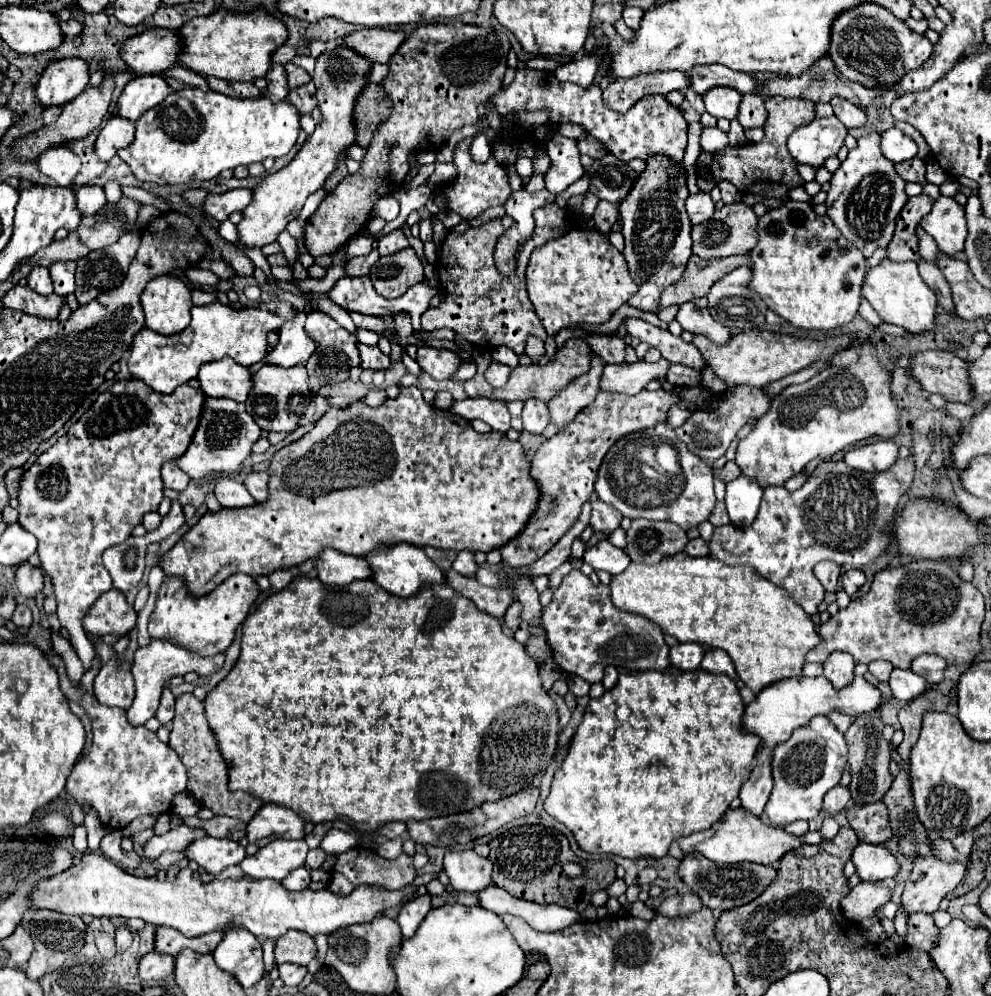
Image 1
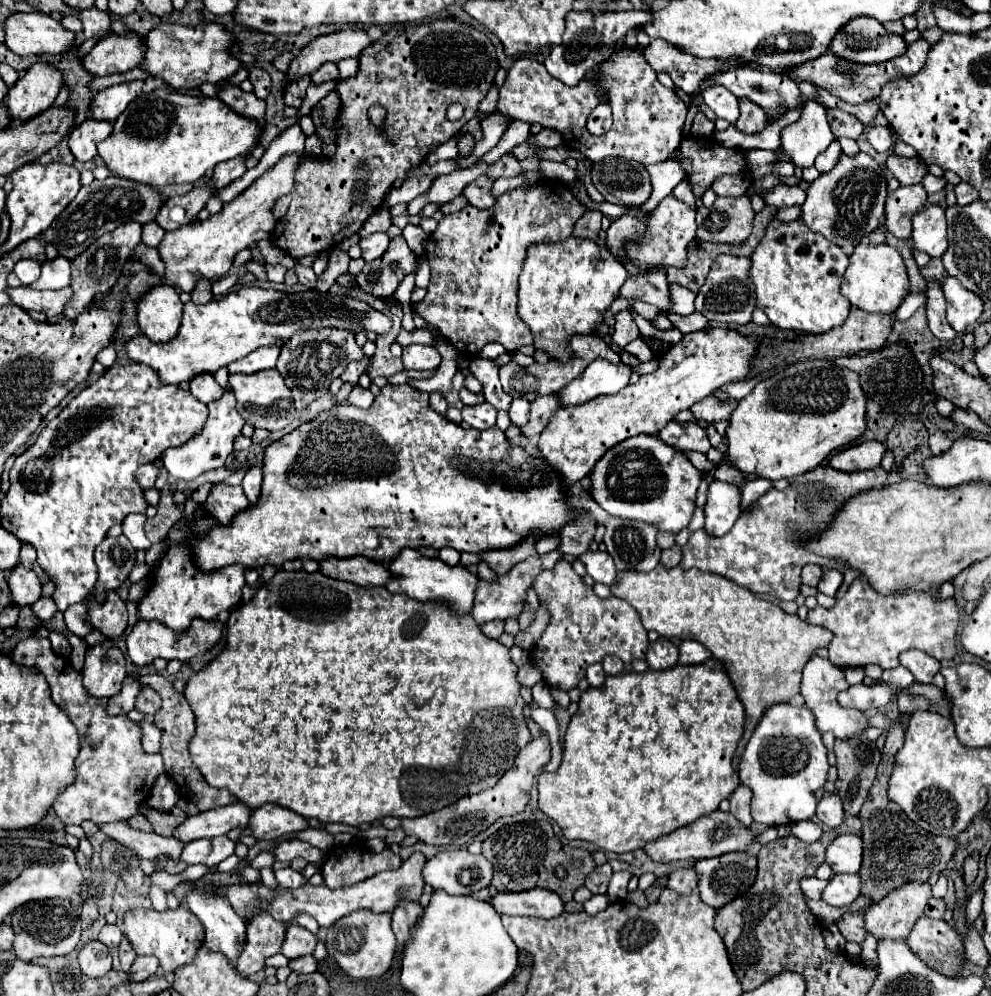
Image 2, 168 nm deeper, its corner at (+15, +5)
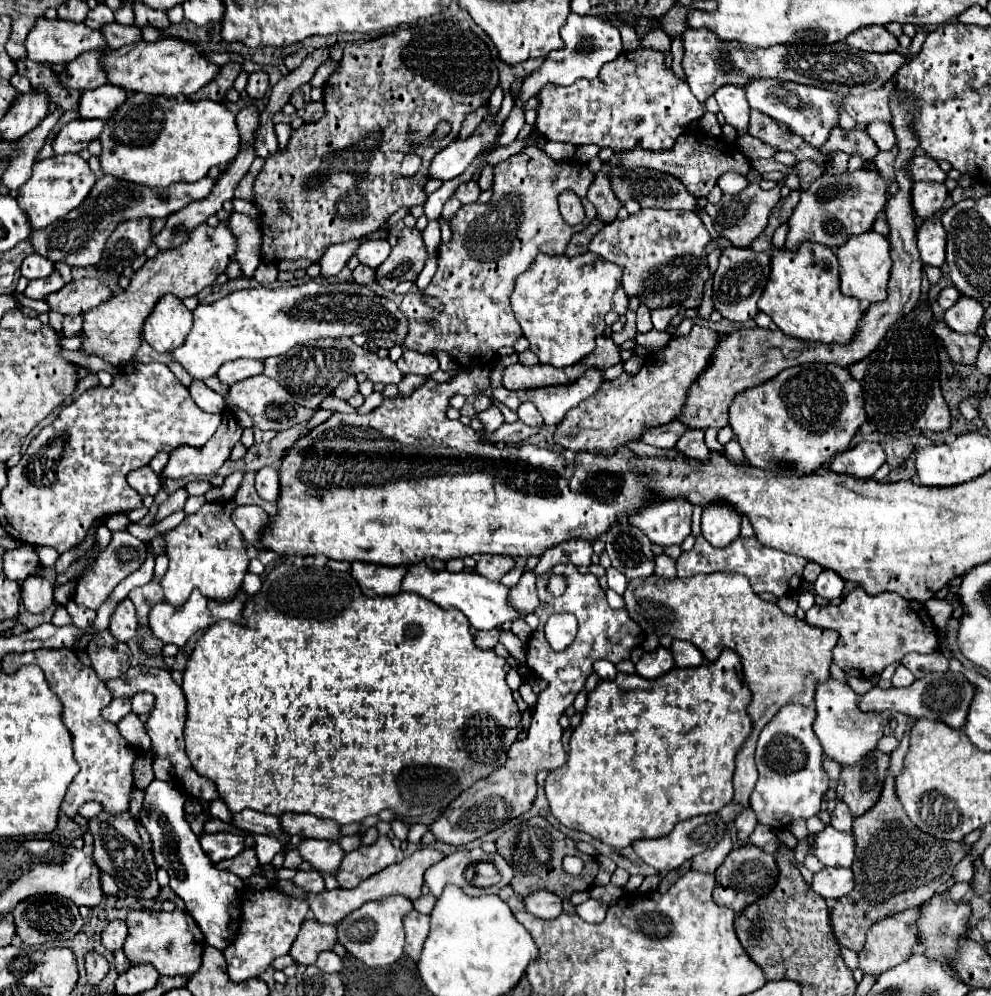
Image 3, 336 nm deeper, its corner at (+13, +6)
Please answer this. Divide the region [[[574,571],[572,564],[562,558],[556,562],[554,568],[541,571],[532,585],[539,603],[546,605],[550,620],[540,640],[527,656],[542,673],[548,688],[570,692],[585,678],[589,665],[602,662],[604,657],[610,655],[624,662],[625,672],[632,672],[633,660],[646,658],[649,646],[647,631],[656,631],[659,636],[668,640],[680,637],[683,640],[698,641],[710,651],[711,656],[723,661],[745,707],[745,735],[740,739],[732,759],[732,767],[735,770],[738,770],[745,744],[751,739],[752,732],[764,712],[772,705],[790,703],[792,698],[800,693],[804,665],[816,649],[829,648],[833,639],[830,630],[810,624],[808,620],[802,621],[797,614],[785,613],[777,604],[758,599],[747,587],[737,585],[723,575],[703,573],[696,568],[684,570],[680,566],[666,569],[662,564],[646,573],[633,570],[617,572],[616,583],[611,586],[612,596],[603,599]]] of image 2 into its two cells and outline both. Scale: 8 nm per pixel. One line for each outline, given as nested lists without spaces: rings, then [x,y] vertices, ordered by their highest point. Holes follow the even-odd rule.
[[[562,558],[556,562],[554,568],[541,571],[536,576],[532,589],[536,591],[539,603],[546,605],[550,620],[538,643],[527,653],[529,661],[534,663],[542,673],[543,681],[548,688],[562,689],[567,692],[577,688],[580,680],[587,675],[589,665],[602,662],[606,656],[618,657],[624,662],[625,672],[632,672],[633,660],[644,660],[649,646],[647,629],[643,627],[638,611],[630,603],[618,597],[610,596],[606,599],[599,597],[593,587],[586,585],[583,578],[574,571],[572,564]]]
[[[658,564],[649,572],[624,571],[617,572],[616,583],[611,586],[613,597],[627,601],[638,611],[641,623],[647,631],[656,631],[659,636],[668,638],[680,637],[683,640],[698,641],[715,659],[723,661],[727,673],[731,676],[736,691],[745,707],[745,735],[738,743],[738,748],[732,759],[732,767],[738,770],[741,754],[745,744],[751,739],[754,728],[763,717],[764,712],[772,705],[790,703],[792,698],[801,691],[803,668],[816,649],[829,648],[833,633],[818,625],[802,621],[796,614],[785,613],[777,604],[758,599],[756,594],[747,587],[737,585],[724,577],[714,573],[703,573],[692,568],[684,570],[680,566],[666,569]]]

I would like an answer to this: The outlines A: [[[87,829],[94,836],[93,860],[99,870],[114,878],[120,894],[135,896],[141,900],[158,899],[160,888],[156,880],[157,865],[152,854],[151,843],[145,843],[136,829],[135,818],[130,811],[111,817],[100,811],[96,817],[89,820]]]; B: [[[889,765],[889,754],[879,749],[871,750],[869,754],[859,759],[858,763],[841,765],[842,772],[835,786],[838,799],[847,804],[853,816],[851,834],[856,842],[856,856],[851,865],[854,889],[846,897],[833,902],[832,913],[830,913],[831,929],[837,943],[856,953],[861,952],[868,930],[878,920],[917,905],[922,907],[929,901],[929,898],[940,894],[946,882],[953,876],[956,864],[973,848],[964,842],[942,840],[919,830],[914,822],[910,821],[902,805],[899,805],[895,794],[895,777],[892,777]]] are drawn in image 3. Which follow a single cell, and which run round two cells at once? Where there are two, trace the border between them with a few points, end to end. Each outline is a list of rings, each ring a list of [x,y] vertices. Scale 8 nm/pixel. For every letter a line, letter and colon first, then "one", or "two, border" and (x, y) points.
A: one
B: two, border (888, 769), (884, 773), (879, 797), (864, 813), (853, 817)

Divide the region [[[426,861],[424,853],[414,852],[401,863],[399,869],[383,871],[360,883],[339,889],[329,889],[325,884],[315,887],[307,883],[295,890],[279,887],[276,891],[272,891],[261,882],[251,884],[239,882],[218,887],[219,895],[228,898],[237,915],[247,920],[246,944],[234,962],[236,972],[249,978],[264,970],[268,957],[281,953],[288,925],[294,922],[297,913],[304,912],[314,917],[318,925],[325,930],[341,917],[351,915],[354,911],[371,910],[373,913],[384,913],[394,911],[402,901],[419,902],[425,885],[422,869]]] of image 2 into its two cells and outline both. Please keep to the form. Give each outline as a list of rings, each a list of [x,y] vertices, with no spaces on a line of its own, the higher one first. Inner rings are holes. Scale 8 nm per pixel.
[[[414,852],[401,863],[399,869],[383,871],[360,883],[339,889],[329,889],[325,884],[315,887],[307,883],[295,890],[279,887],[276,891],[272,891],[261,882],[251,884],[239,882],[230,886],[218,887],[219,895],[229,899],[233,910],[241,919],[251,920],[254,915],[267,910],[271,918],[291,924],[297,913],[304,912],[314,917],[318,925],[325,930],[341,917],[351,915],[354,911],[371,910],[373,913],[384,913],[394,911],[394,908],[402,901],[419,902],[425,885],[422,869],[426,861],[424,853]]]
[[[268,911],[254,915],[246,924],[246,944],[234,966],[246,978],[265,969],[268,957],[281,953],[289,923],[271,918]]]

